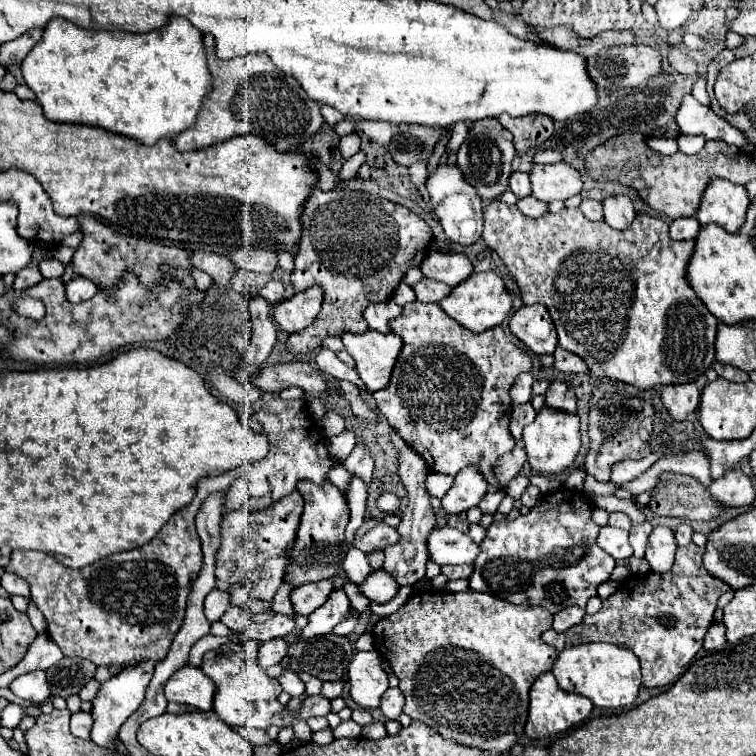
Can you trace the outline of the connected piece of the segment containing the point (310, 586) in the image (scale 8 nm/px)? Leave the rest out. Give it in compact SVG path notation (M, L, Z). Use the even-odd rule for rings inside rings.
M324 579L324 581L316 581L316 583L306 583L302 587L292 589L290 601L292 601L296 613L310 615L314 609L318 609L320 605L326 603L330 591L334 591L332 579Z

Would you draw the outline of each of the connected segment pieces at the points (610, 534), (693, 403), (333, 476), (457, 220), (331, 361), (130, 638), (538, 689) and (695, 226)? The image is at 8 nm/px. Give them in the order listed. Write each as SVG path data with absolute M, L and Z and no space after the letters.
M602 527L596 543L614 559L628 559L632 557L632 547L628 543L628 531L614 529L614 527Z
M686 383L682 387L662 387L660 397L674 421L688 419L700 403L700 391L696 383Z
M336 463L334 473L330 473L330 483L334 483L342 493L348 493L348 489L350 489L350 481L352 481L352 477L346 475L346 471L342 471L342 465Z
M438 167L436 173L428 179L428 193L448 241L460 245L474 245L482 235L482 199L478 199L474 187L470 187L462 179L458 167Z
M320 349L320 351L318 351L318 355L316 355L316 365L318 365L318 369L320 369L324 375L328 375L328 377L346 379L346 381L358 385L360 389L364 387L362 381L360 381L360 377L358 377L358 373L356 373L356 369L344 365L344 363L336 357L336 353L332 353L332 351L328 351L328 349Z
M234 469L228 473L200 479L192 503L176 511L176 515L172 515L172 519L162 527L162 531L144 547L136 547L126 553L114 553L112 557L100 559L98 563L86 565L82 569L62 567L58 561L50 559L50 555L42 551L12 551L6 571L28 581L32 601L46 617L50 639L62 649L66 657L82 657L92 661L94 665L104 665L104 667L110 667L110 665L128 667L140 661L156 663L164 659L172 643L172 637L182 625L188 593L202 567L200 537L194 525L196 515L208 495L226 491L238 475L240 475L240 469Z
M548 671L542 677L538 677L534 681L532 689L530 689L530 711L528 711L526 735L530 739L542 739L542 737L560 735L560 733L568 731L570 727L582 723L590 715L590 711L592 711L592 701L590 699L560 689L554 675Z
M688 217L688 219L678 219L670 223L670 237L672 239L694 239L698 235L700 223L696 217Z

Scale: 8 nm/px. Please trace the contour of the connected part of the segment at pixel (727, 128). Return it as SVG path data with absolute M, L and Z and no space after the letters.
M686 95L676 115L680 131L686 135L704 135L706 139L726 139L738 147L744 147L748 139L742 131L734 129L726 119L718 117L710 107L700 105L692 95Z

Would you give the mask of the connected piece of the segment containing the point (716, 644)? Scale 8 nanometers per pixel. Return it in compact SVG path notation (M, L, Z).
M712 623L712 627L708 629L708 633L704 637L704 649L720 649L724 645L726 645L724 625L722 623Z

